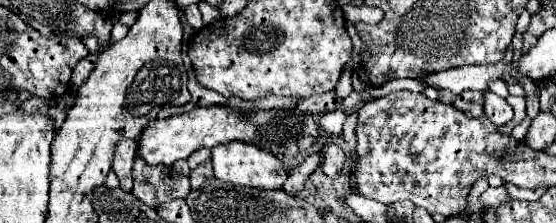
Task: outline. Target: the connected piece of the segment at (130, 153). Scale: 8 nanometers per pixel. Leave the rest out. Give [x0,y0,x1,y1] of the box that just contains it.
[114,139,136,189]

